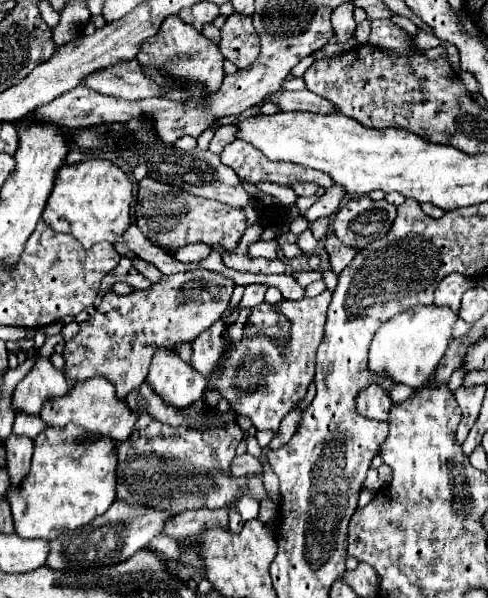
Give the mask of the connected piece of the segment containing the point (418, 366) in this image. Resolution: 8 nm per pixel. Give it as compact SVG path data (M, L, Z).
M417 304L411 310L393 316L393 320L383 324L383 328L377 330L377 336L373 338L369 350L369 366L375 372L385 370L389 376L393 376L393 380L411 388L427 384L443 354L447 352L449 342L453 340L453 324L457 320L459 316L449 306L437 304Z

